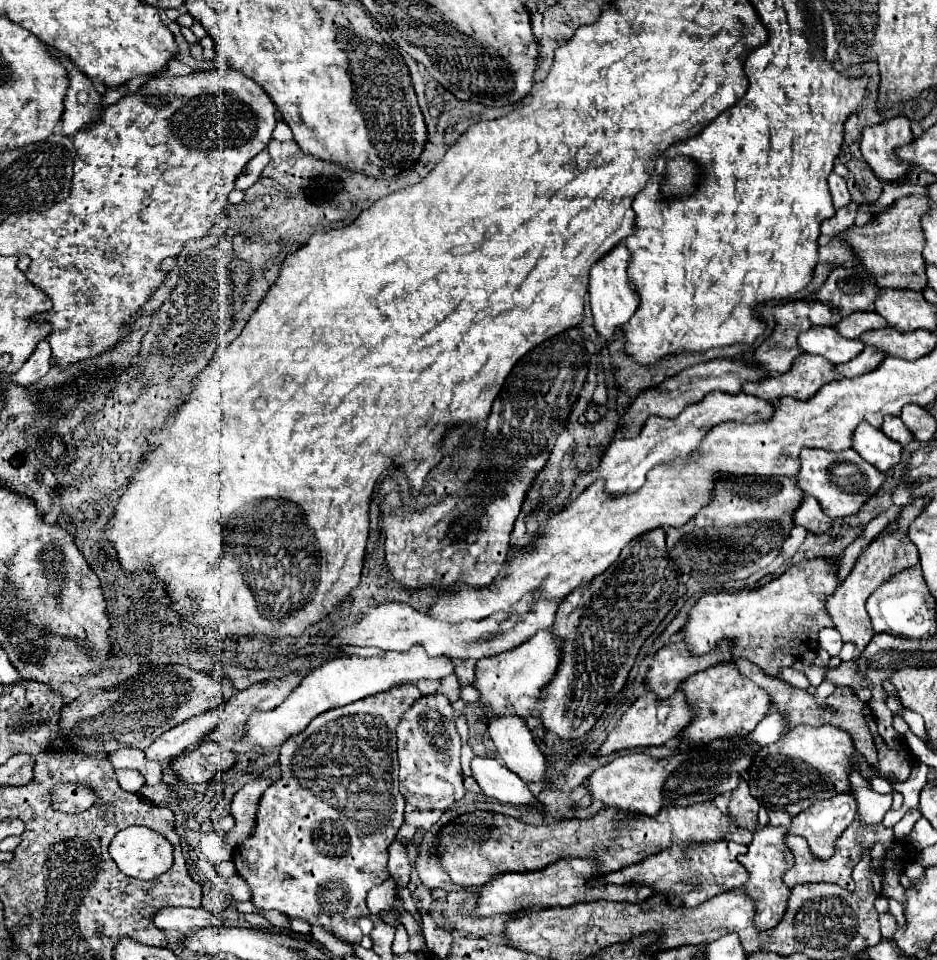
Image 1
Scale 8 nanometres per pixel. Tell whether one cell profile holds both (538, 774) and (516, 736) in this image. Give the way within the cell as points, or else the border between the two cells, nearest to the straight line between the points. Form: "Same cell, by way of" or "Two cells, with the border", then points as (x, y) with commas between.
Same cell, by way of (526, 755)

